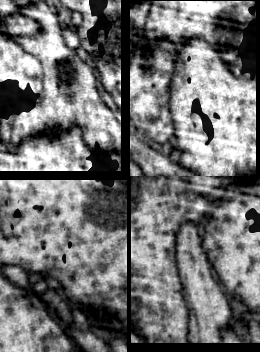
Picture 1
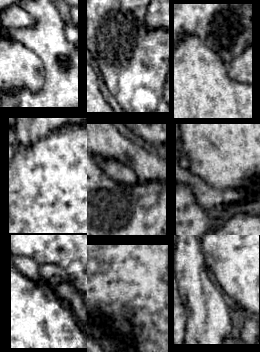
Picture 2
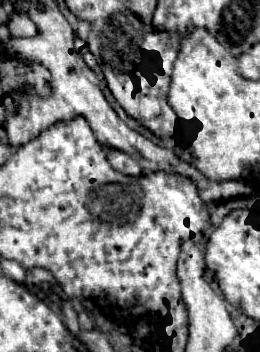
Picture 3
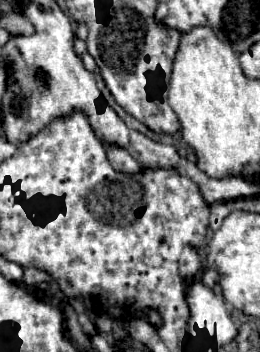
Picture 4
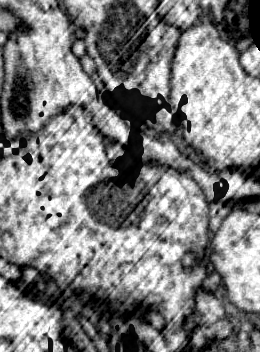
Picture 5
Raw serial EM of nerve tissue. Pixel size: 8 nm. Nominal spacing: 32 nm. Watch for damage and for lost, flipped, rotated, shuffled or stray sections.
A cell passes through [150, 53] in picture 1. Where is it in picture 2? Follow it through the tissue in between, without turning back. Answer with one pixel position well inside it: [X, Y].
[130, 56]

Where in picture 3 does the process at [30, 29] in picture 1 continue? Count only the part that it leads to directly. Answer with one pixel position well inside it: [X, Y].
[18, 23]

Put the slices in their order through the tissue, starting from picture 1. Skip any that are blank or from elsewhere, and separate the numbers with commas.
1, 2, 3, 4, 5

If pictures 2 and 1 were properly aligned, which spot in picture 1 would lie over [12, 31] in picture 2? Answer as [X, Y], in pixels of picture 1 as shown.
[11, 37]

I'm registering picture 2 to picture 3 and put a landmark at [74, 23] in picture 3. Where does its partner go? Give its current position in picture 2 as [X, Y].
[65, 12]

